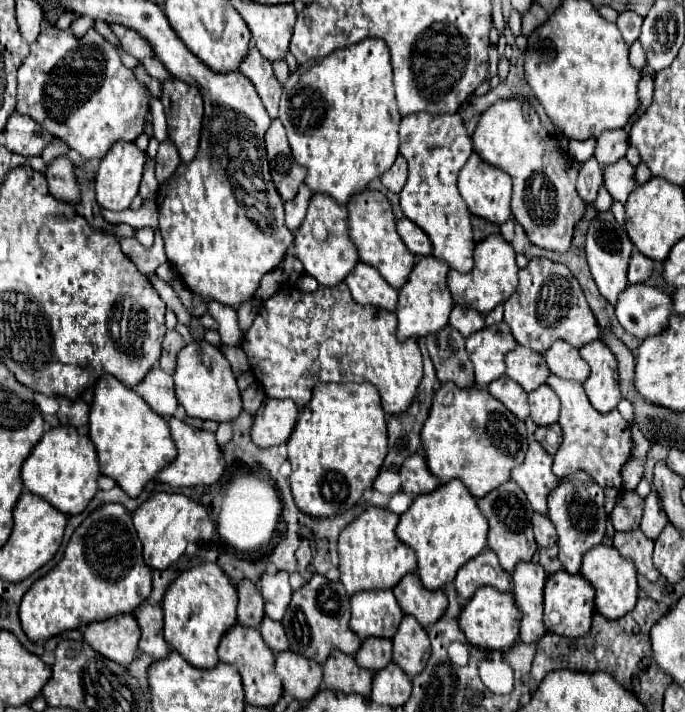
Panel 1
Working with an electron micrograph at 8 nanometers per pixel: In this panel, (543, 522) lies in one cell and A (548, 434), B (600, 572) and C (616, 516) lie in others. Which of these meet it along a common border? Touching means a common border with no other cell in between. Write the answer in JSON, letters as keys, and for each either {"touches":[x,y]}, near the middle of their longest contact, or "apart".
{"A":"apart","B":"apart","C":"apart"}

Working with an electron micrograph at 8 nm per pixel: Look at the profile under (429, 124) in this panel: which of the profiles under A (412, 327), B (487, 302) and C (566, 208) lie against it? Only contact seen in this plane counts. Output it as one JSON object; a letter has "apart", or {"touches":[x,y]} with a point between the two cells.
{"A":{"touches":[441,260]},"B":{"touches":[473,264]},"C":{"touches":[472,143]}}

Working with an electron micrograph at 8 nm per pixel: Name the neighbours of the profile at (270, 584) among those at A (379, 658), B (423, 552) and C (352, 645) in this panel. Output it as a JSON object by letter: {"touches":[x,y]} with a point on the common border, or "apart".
{"A":"apart","B":"apart","C":{"touches":[287,605]}}

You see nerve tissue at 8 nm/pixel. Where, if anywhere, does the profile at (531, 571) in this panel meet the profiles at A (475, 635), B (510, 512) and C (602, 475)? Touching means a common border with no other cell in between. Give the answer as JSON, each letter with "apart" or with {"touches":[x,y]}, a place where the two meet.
{"A":{"touches":[520,613]},"B":{"touches":[518,564]},"C":"apart"}

